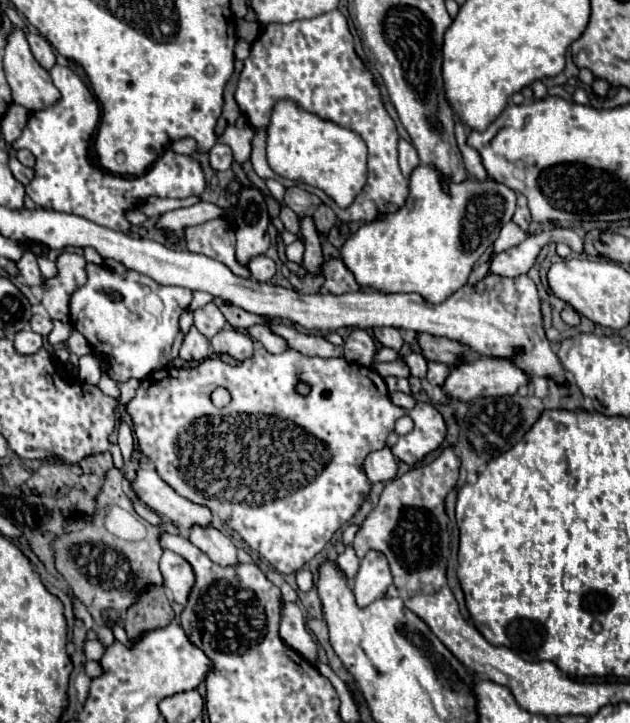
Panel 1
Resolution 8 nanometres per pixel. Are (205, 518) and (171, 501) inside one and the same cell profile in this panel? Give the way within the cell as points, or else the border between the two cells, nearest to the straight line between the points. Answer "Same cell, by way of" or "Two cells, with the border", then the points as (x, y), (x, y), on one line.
Same cell, by way of (188, 512)

